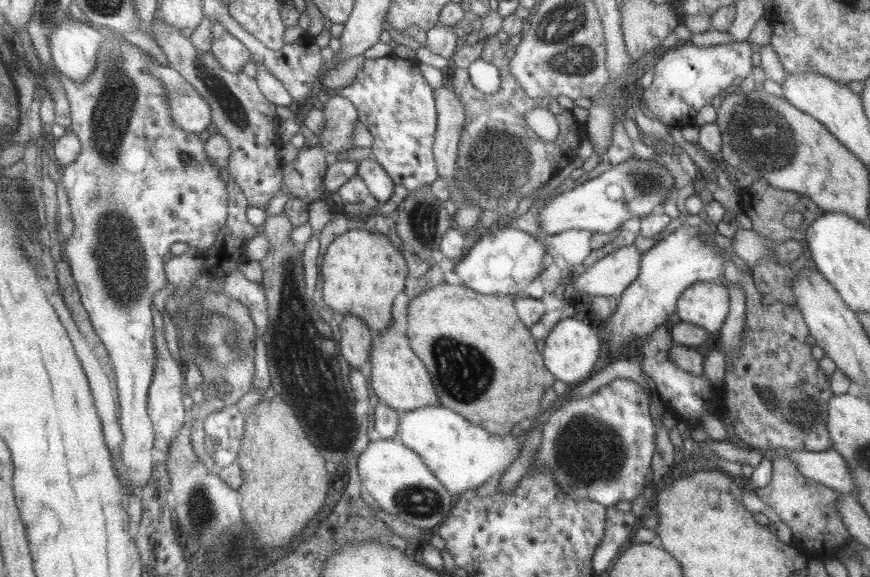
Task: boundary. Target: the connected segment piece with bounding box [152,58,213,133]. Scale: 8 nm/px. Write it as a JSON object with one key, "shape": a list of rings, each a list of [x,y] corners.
{"shape":[[[156,58],[152,63],[154,64],[152,71],[168,88],[173,122],[187,132],[205,132],[213,119],[213,110],[209,101],[176,68],[163,66]]]}

